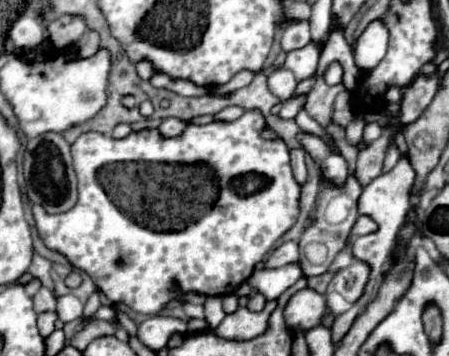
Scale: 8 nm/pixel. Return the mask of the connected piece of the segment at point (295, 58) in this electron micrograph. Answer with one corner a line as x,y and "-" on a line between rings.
311,41
309,45
287,53
287,59
285,59
283,67
293,71
297,81
303,81
303,79
315,75
317,63
319,63
319,45

